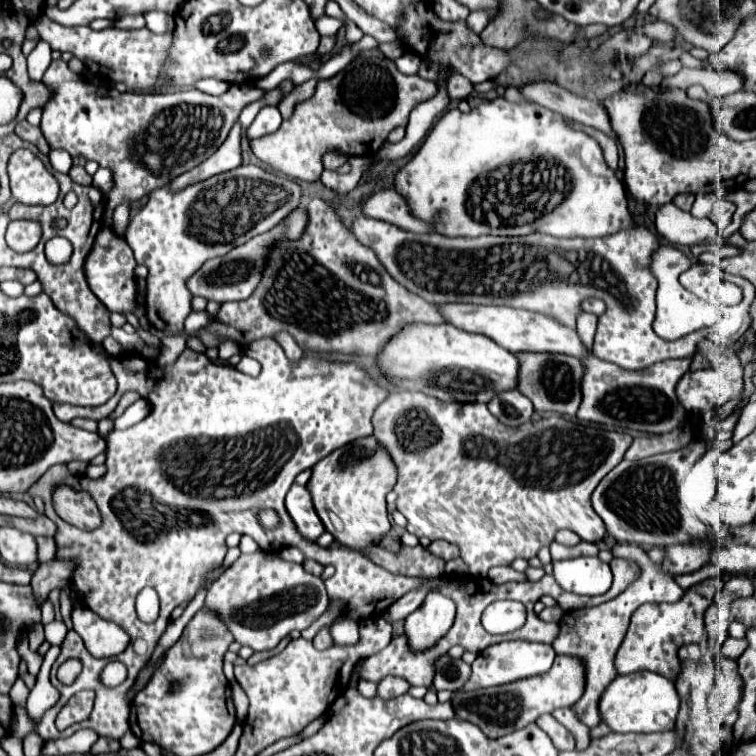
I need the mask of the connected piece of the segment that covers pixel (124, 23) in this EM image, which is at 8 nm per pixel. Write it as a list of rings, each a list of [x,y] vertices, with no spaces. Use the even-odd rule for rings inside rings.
[[[124,16],[114,22],[119,29],[140,29],[145,27],[146,22],[143,16]]]

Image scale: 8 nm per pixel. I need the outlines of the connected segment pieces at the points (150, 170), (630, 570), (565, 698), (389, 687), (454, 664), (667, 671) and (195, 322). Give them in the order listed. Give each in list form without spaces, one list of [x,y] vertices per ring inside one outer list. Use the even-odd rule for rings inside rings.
[[[53,60],[43,76],[43,84],[51,88],[53,96],[43,108],[43,120],[41,130],[49,142],[51,148],[63,148],[71,156],[83,156],[87,160],[99,162],[99,166],[107,166],[113,170],[115,186],[105,196],[105,202],[109,208],[115,208],[123,200],[139,200],[141,196],[149,194],[151,190],[169,184],[183,172],[199,166],[203,160],[207,160],[227,138],[231,126],[237,122],[241,110],[263,98],[263,90],[257,86],[237,86],[233,84],[229,92],[221,96],[209,96],[195,88],[189,90],[173,90],[173,92],[117,92],[115,88],[107,86],[95,86],[89,80],[85,80],[81,74],[75,74],[67,62]]]
[[[613,558],[610,563],[610,568],[613,573],[612,586],[607,594],[597,596],[599,602],[607,602],[613,596],[618,596],[622,593],[629,586],[629,582],[633,580],[633,574],[635,574],[635,566],[631,566],[631,562],[621,560],[621,558]]]
[[[557,656],[547,674],[503,684],[503,686],[493,686],[493,688],[457,692],[453,694],[451,704],[459,720],[467,720],[479,726],[487,738],[499,738],[525,728],[527,724],[535,722],[541,714],[551,714],[557,708],[573,706],[583,696],[583,690],[585,690],[585,682],[583,682],[583,668],[579,666],[579,662]]]
[[[385,676],[381,682],[379,682],[379,690],[377,690],[377,696],[379,698],[397,698],[401,694],[407,694],[411,688],[411,684],[405,680],[405,678],[399,678],[399,676]]]
[[[443,654],[435,660],[435,678],[433,686],[435,690],[459,690],[471,676],[471,666],[463,662],[461,658],[451,658],[449,654]]]
[[[703,580],[689,590],[685,590],[685,596],[675,604],[647,604],[639,606],[631,618],[631,626],[627,632],[627,638],[623,640],[623,646],[619,648],[619,654],[615,656],[615,668],[619,674],[639,672],[639,670],[651,670],[661,676],[667,676],[675,680],[679,672],[679,658],[677,650],[683,644],[689,642],[701,642],[703,638],[703,614],[709,608],[709,604],[715,598],[715,580]]]
[[[203,310],[203,312],[191,312],[189,318],[187,318],[187,322],[185,322],[185,330],[187,332],[195,332],[199,328],[209,326],[211,322],[213,322],[213,316],[207,310]]]

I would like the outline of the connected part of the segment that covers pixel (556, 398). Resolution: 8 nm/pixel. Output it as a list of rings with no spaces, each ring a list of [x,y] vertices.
[[[517,354],[521,360],[519,370],[519,390],[533,402],[539,412],[557,412],[565,416],[575,416],[583,400],[583,364],[577,358],[567,358],[563,354]]]

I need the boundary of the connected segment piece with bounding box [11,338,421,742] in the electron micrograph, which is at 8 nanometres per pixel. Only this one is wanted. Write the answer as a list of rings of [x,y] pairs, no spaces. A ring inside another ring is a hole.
[[[273,338],[252,342],[244,353],[259,360],[261,374],[257,378],[245,376],[231,366],[213,364],[205,354],[189,348],[185,348],[173,364],[173,372],[161,368],[159,376],[155,376],[155,364],[139,356],[111,358],[117,392],[109,402],[95,408],[53,403],[55,416],[63,422],[71,422],[77,416],[107,418],[127,390],[139,392],[151,404],[151,412],[145,420],[127,430],[111,430],[105,438],[107,474],[103,478],[91,480],[73,476],[67,474],[65,464],[59,464],[29,490],[31,496],[43,498],[45,516],[57,524],[57,556],[77,556],[81,560],[81,566],[71,578],[77,596],[81,596],[79,600],[101,618],[113,620],[129,632],[131,642],[127,650],[115,658],[127,666],[129,676],[121,686],[105,688],[99,682],[99,674],[107,658],[93,658],[81,637],[69,630],[61,654],[51,668],[51,684],[61,692],[61,700],[49,708],[39,722],[35,722],[25,708],[15,706],[11,736],[23,740],[31,732],[37,732],[43,742],[47,742],[67,738],[81,728],[93,728],[99,736],[119,740],[129,728],[125,692],[133,686],[137,672],[149,660],[159,636],[169,624],[173,608],[193,598],[207,572],[223,562],[227,554],[225,538],[231,532],[249,534],[263,552],[279,552],[287,546],[297,546],[307,558],[323,566],[335,566],[335,576],[327,578],[325,586],[331,600],[341,598],[347,604],[345,618],[377,618],[405,592],[421,584],[421,578],[395,576],[348,548],[319,548],[311,542],[303,542],[303,538],[295,534],[295,526],[283,506],[285,494],[299,472],[309,470],[321,458],[355,438],[373,434],[373,412],[389,396],[389,390],[381,388],[357,362],[315,356],[301,356],[297,362],[291,362]],[[57,486],[89,492],[95,504],[99,504],[103,524],[95,530],[77,530],[61,520],[53,504],[49,504],[49,494]],[[267,508],[275,510],[279,516],[275,530],[265,530],[257,520],[257,514]],[[145,586],[155,588],[161,598],[161,612],[153,624],[141,622],[135,614],[135,596]],[[71,658],[81,660],[83,670],[71,686],[63,686],[57,680],[57,668]],[[81,690],[95,692],[91,718],[59,732],[55,728],[55,716],[67,700]]]

